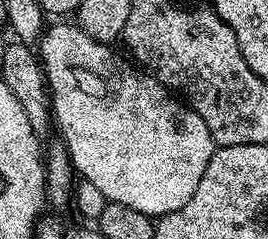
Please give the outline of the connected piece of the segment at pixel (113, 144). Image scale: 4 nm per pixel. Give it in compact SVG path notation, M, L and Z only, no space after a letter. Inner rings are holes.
M57 22L54 24L57 24L54 28L52 26L46 27L40 37L39 59L47 81L51 116L55 121L56 131L57 128L61 131L62 137L60 136L60 139L63 141L65 149L69 151L69 157L73 163L76 175L82 181L90 183L96 189L101 190L109 202L131 206L131 210L139 210L143 214L154 218L166 216L183 206L187 206L188 200L191 199L191 194L195 194L195 189L199 187L199 178L203 178L203 170L207 170L207 162L211 162L211 154L215 147L211 138L211 130L207 130L207 122L203 122L203 118L199 118L199 114L194 108L190 108L188 104L178 99L169 89L164 88L157 81L156 75L134 66L124 55L121 57L119 53L112 52L114 49L110 45L91 38L83 29L78 28L76 23Z

